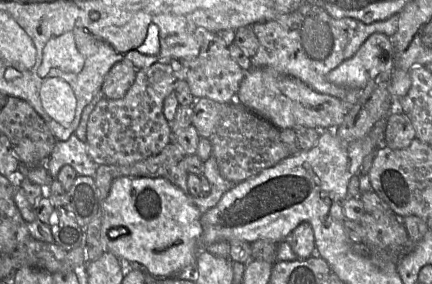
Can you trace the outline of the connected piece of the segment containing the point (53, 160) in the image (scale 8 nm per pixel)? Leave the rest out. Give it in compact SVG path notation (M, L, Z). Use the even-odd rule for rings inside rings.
M72 134L66 141L57 140L49 157L42 164L56 179L64 165L70 165L78 175L94 177L98 164L88 154L87 144Z

